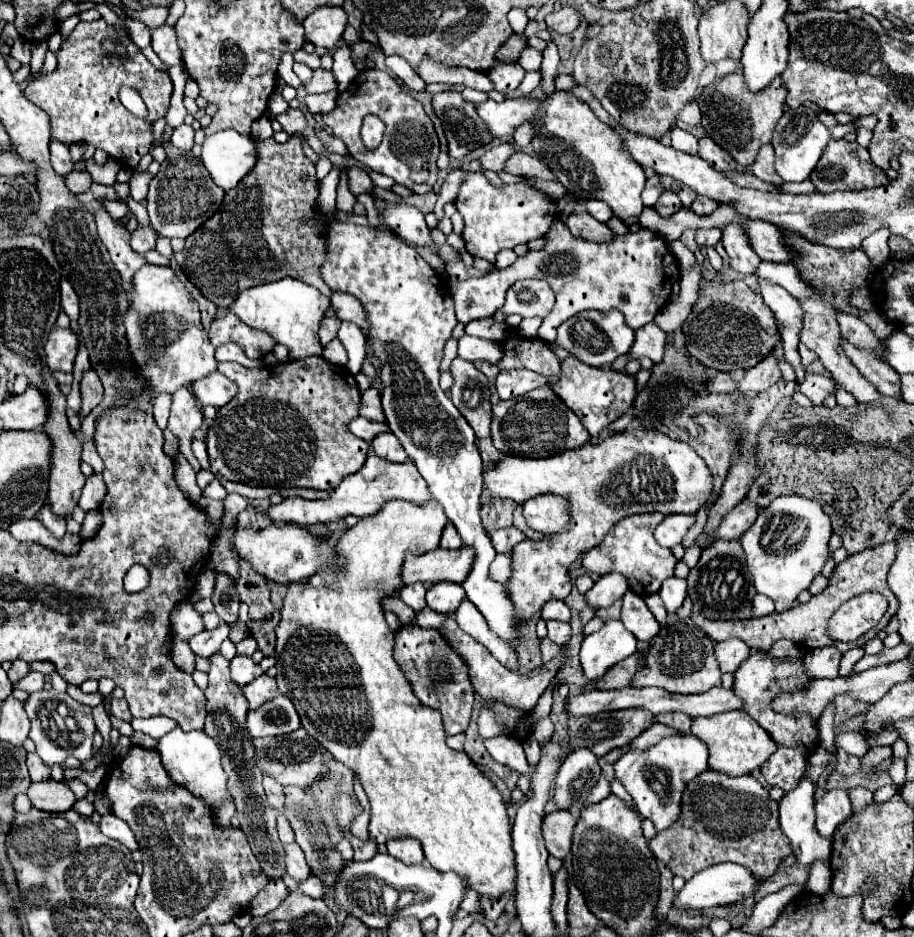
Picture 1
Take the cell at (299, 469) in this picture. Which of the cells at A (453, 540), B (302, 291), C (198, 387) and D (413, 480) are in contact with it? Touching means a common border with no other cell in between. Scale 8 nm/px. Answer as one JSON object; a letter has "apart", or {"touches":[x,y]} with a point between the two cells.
{"A":"apart","B":{"touches":[306,356]},"C":{"touches":[233,382]},"D":{"touches":[351,473]}}

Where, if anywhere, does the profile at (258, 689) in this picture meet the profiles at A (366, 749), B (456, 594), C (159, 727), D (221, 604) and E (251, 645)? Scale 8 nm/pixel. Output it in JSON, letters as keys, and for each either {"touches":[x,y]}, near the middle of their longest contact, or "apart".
{"A":{"touches":[277,685]},"B":"apart","C":"apart","D":"apart","E":"apart"}

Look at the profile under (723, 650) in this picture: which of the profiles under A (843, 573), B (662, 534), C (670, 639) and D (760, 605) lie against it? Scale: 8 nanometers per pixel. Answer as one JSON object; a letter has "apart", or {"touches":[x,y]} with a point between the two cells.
{"A":{"touches":[738,639]},"B":"apart","C":{"touches":[716,658]},"D":"apart"}

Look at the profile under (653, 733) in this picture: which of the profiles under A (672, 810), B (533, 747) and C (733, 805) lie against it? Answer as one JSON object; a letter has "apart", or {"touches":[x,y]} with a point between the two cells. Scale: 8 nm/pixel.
{"A":{"touches":[652,746]},"B":"apart","C":"apart"}

